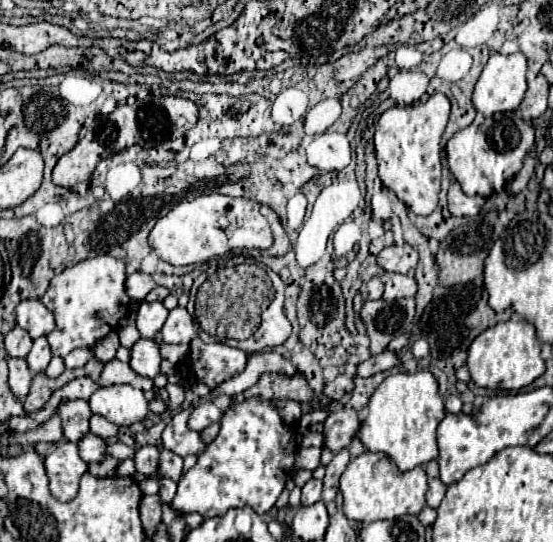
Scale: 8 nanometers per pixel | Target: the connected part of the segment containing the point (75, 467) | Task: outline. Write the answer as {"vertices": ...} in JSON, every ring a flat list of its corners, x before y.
{"vertices":[[65,443,45,457,51,493,59,501,71,501,77,495,79,479,87,471,87,463,79,457,75,443]]}

